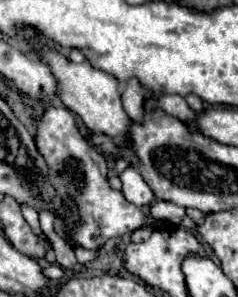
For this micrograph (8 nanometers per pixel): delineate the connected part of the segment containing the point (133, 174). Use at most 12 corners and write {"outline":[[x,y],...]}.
{"outline":[[136,168],[120,174],[122,194],[138,208],[156,196]]}

